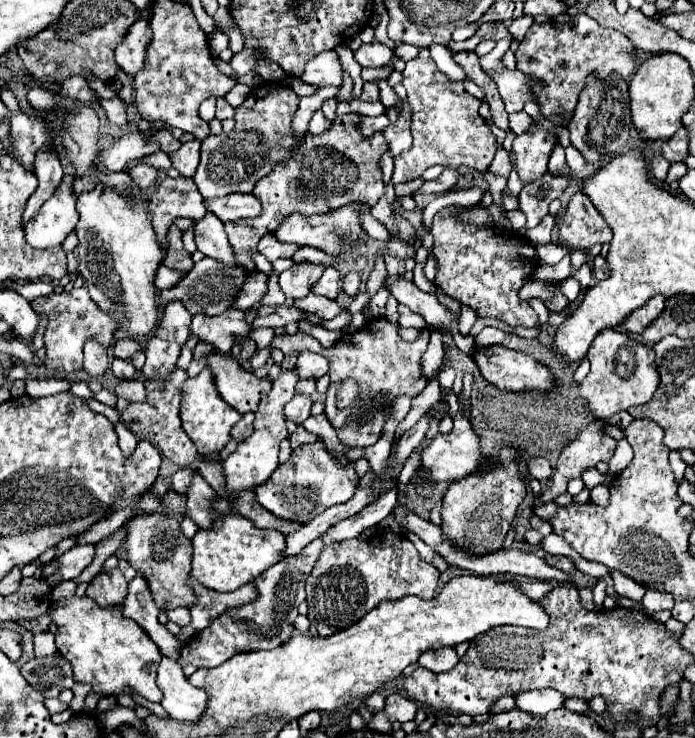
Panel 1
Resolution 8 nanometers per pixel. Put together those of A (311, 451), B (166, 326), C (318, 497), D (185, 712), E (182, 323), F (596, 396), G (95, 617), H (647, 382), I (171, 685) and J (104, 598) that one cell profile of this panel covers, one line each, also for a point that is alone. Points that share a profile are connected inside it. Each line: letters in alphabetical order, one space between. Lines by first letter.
A C
B E
D I
F H
G
J

